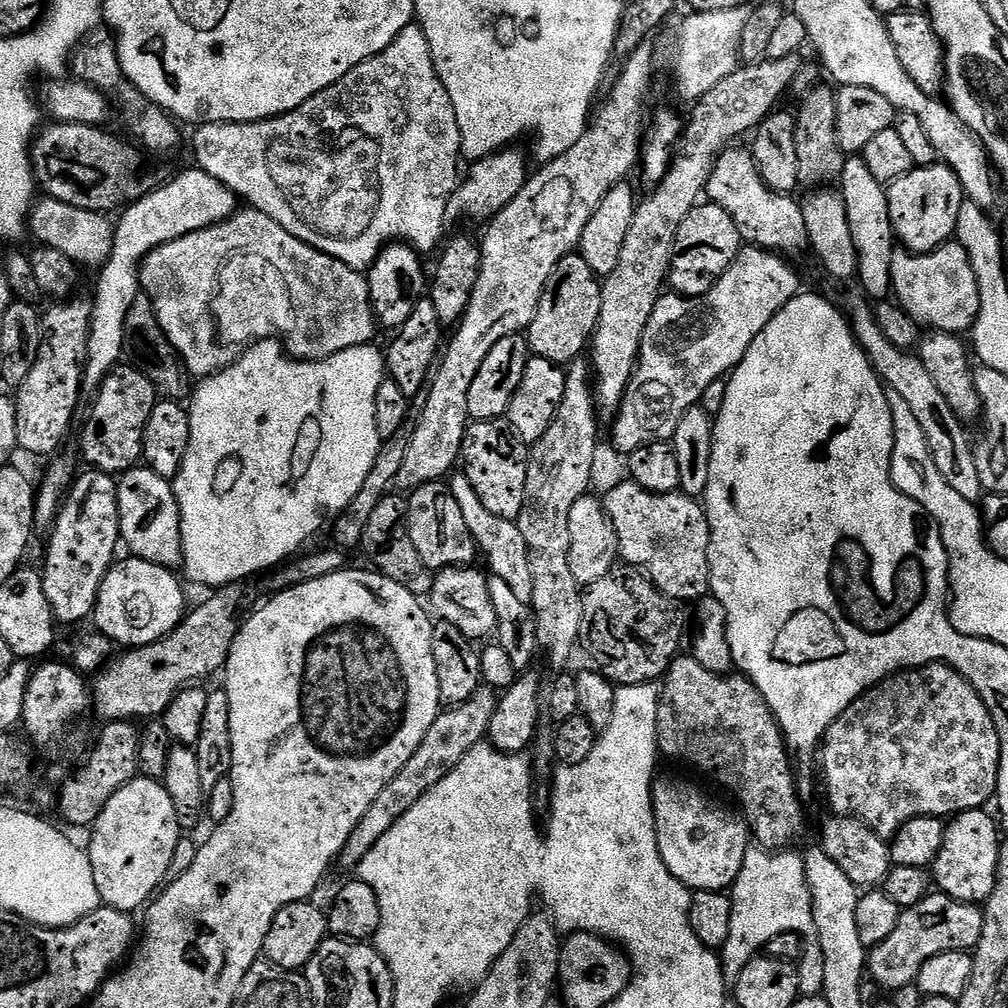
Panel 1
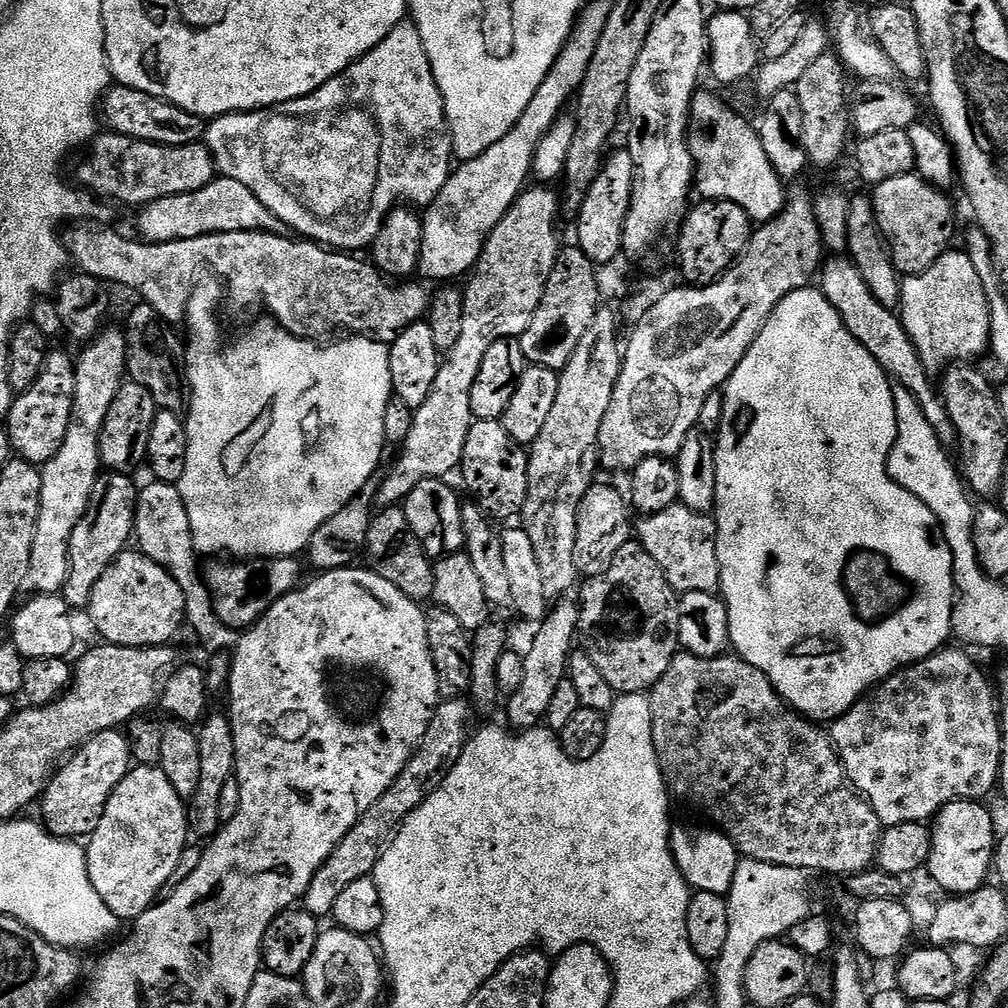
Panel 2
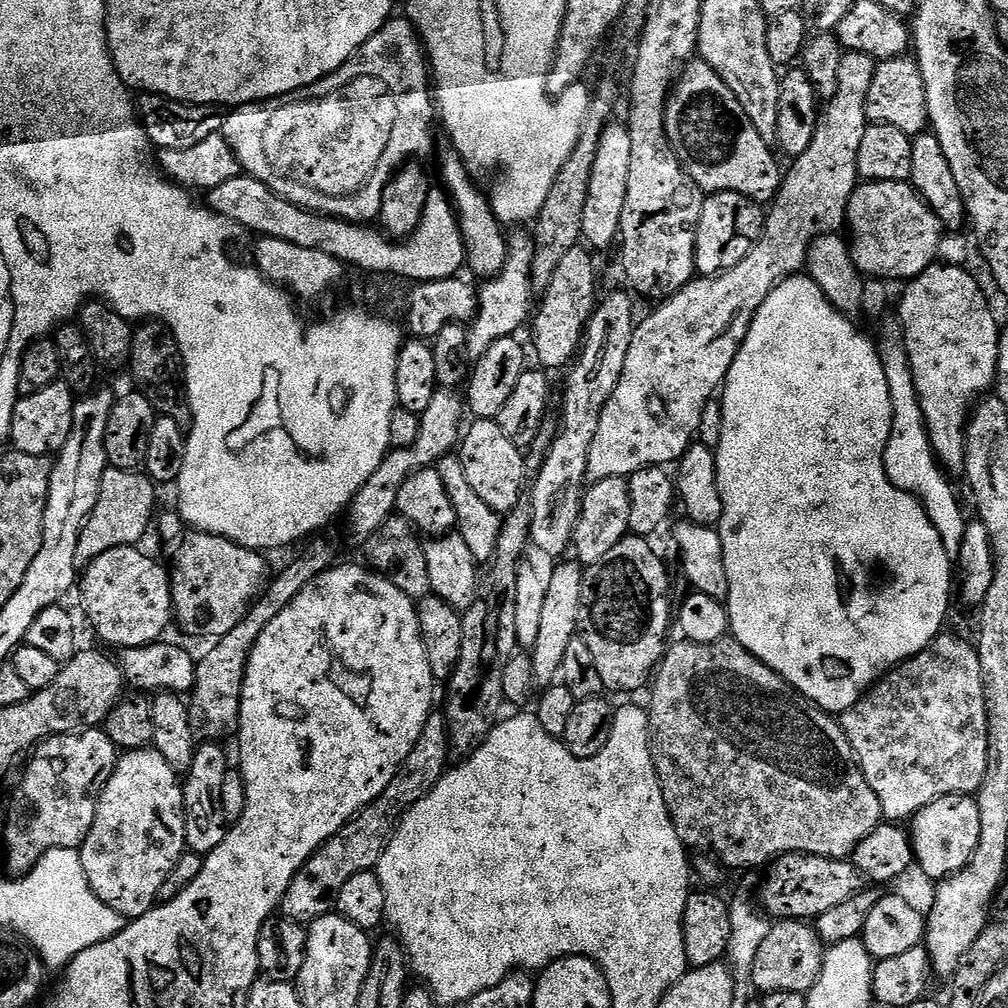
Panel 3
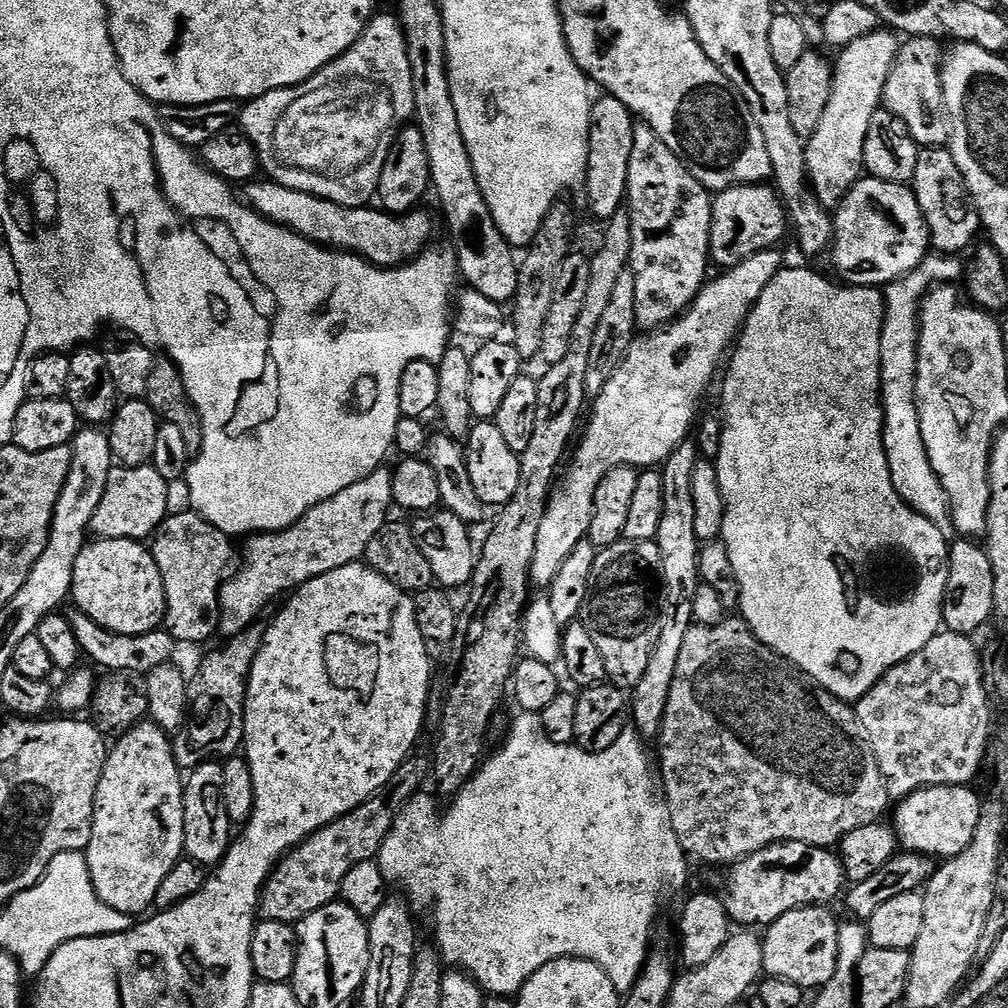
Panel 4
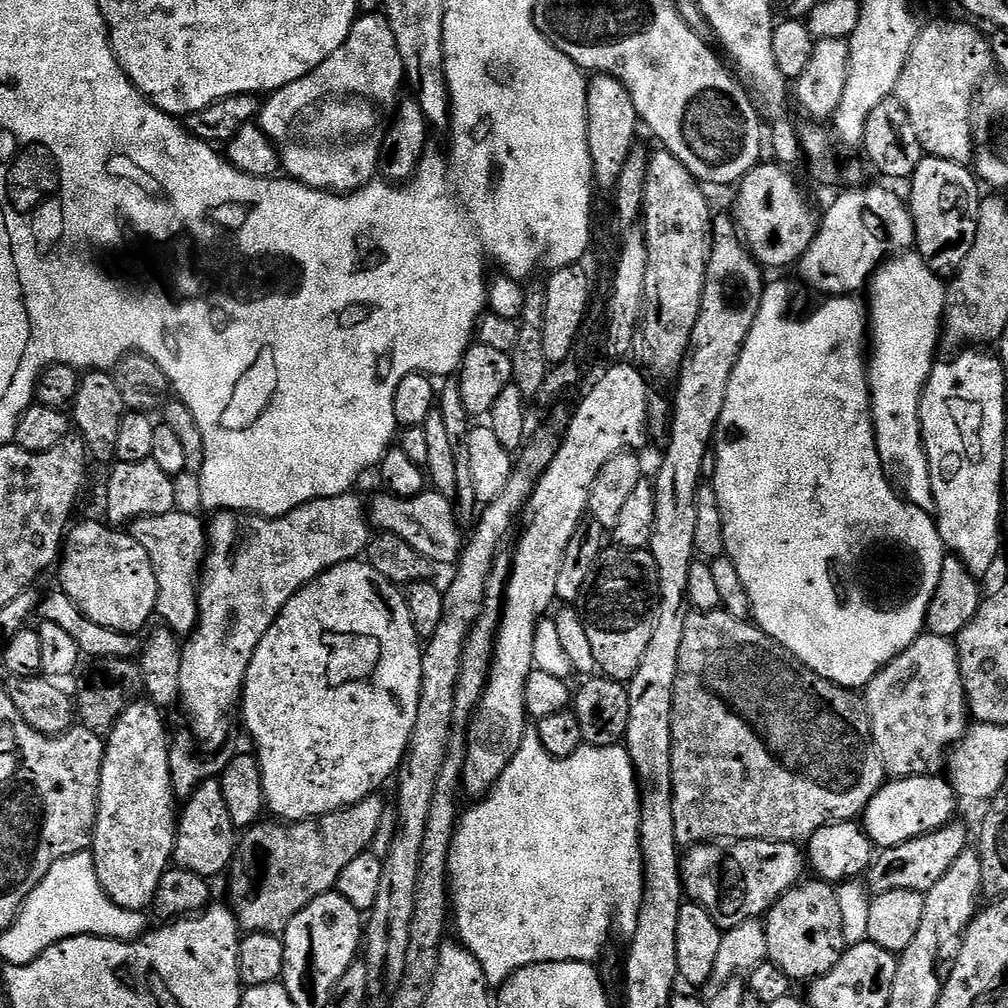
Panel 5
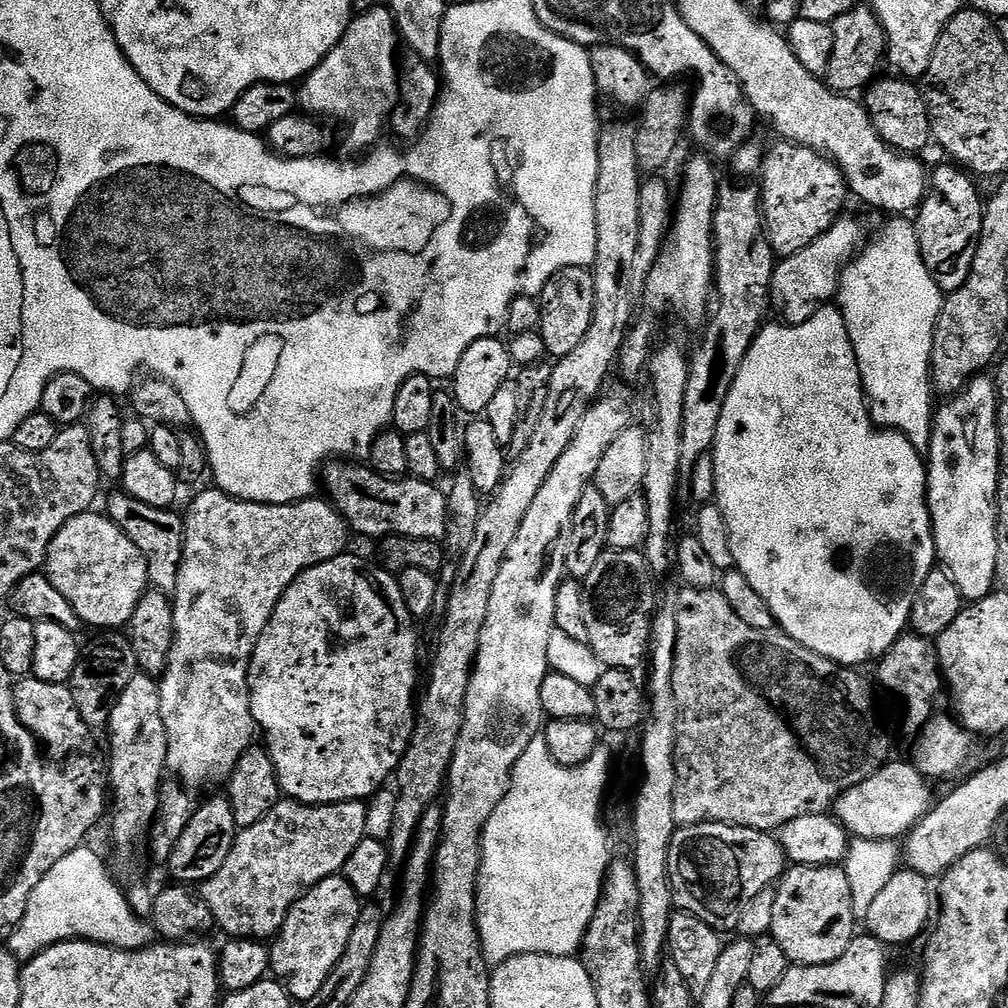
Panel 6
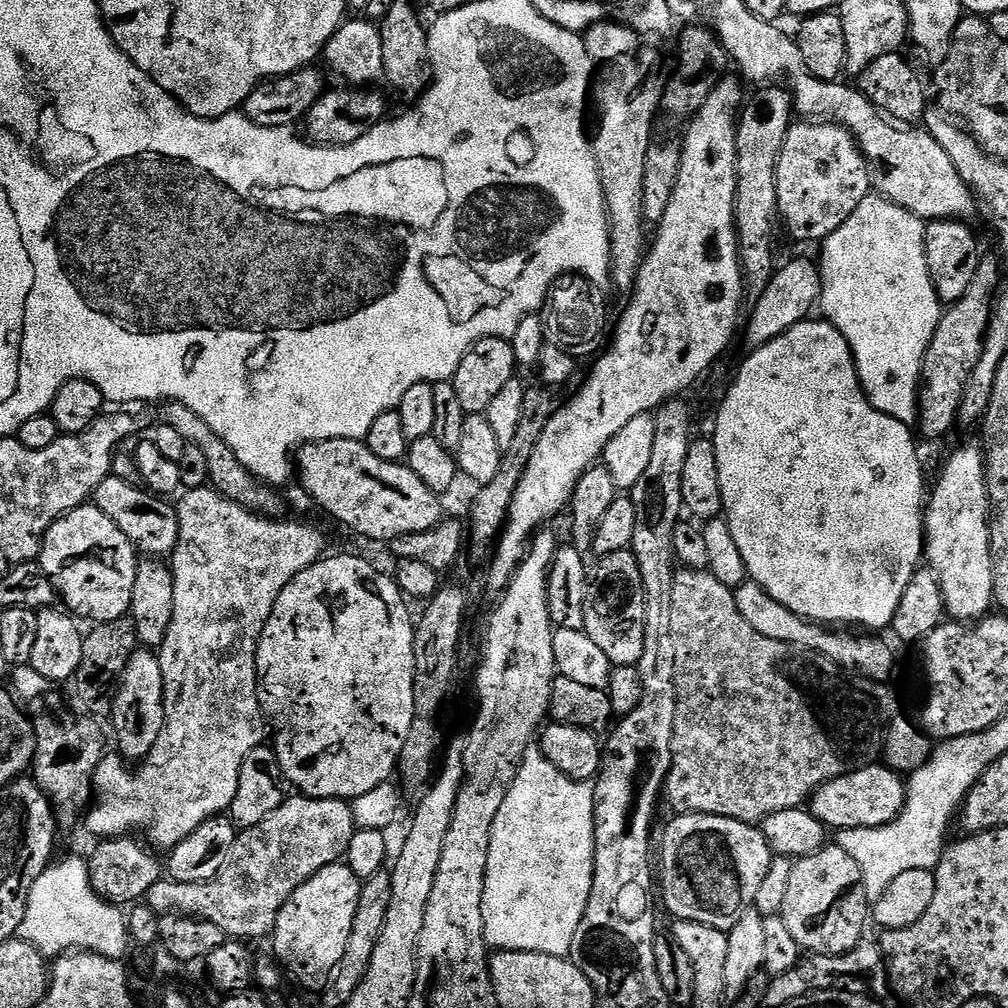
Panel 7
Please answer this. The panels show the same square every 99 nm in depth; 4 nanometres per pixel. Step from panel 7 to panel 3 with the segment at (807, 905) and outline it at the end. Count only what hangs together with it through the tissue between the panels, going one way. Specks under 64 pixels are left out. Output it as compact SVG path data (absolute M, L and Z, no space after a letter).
M781 920L773 923L766 934L766 942L758 946L758 954L752 963L751 987L757 993L799 992L807 994L822 974L825 944L815 927L802 920Z

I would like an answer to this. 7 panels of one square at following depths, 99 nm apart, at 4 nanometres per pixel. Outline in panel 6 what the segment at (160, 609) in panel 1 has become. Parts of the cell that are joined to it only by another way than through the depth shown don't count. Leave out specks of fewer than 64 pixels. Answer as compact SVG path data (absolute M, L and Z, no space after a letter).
M89 510L70 518L62 530L52 539L52 545L48 548L46 561L47 578L56 587L58 594L74 606L74 610L80 615L85 625L93 624L100 630L120 630L132 620L136 607L145 592L149 591L150 581L148 578L148 559L130 542L130 538L117 526L114 521L109 520L107 515L96 513L96 510Z

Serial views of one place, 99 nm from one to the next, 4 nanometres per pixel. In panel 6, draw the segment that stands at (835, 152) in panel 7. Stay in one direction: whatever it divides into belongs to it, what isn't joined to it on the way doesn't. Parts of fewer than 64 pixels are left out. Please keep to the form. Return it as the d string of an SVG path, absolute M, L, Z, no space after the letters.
M776 142L764 158L764 175L760 189L760 203L764 209L764 226L768 234L768 245L777 257L783 258L806 250L814 238L822 238L845 211L844 203L850 200L848 183L834 161L827 159L822 152L804 148L801 144Z

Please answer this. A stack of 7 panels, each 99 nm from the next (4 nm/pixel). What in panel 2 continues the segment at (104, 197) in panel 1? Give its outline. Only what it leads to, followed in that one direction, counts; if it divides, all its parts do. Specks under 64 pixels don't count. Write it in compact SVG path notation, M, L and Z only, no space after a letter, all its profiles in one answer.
M104 130L87 145L86 151L88 153L85 154L84 161L76 168L77 178L75 179L93 196L97 198L105 196L108 200L121 200L124 204L143 206L153 204L155 200L170 198L174 194L190 194L194 190L202 190L202 186L210 186L210 182L218 176L212 151L204 142L186 146L166 146Z

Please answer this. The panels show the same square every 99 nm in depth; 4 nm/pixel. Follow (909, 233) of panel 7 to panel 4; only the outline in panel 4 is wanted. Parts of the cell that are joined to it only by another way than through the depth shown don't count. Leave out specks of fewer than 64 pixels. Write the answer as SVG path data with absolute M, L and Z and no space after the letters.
M929 254L924 261L901 280L887 285L884 295L884 329L880 339L880 386L882 389L882 403L884 405L884 449L886 462L890 466L890 478L894 482L894 490L918 514L922 514L942 535L951 537L954 529L952 526L952 512L948 509L948 499L940 485L938 474L930 466L930 458L926 454L926 446L922 442L922 426L918 414L918 401L916 399L916 367L920 353L920 330L922 327L922 301L933 286L940 286L951 272L960 268L961 261L943 254Z

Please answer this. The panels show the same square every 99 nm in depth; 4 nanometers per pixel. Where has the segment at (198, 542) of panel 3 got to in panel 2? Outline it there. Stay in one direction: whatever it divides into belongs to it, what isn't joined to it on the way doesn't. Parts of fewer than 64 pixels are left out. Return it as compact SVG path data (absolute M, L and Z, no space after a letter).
M270 556L267 558L240 558L235 562L228 562L232 564L212 564L207 565L206 571L203 573L204 583L208 585L209 591L212 592L212 598L214 601L214 605L216 608L216 613L218 614L218 618L220 621L224 623L225 629L232 630L232 628L240 628L239 630L247 630L252 627L253 624L256 623L257 620L260 619L261 616L264 615L265 610L267 610L271 604L274 602L278 602L287 592L293 592L296 587L301 583L300 580L300 564L299 559L296 556Z

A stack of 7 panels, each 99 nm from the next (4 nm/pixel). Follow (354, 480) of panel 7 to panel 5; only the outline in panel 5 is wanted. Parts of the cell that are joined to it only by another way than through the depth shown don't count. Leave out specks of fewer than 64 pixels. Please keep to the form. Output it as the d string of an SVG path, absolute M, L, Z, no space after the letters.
M387 490L381 491L381 493L381 496L373 498L372 504L370 500L366 508L368 519L373 529L380 532L389 532L406 542L410 542L410 546L414 546L414 550L418 550L437 565L449 564L449 566L452 566L459 561L462 551L462 531L455 522L453 501L449 497L443 496L443 494L435 490L425 490L417 494L417 496L393 496Z

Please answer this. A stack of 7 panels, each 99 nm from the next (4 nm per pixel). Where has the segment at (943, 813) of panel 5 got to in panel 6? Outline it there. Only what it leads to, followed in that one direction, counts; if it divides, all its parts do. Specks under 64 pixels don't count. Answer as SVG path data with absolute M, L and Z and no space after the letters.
M889 762L866 782L858 782L834 801L834 815L853 837L861 840L896 840L907 837L934 803L929 781L910 762Z

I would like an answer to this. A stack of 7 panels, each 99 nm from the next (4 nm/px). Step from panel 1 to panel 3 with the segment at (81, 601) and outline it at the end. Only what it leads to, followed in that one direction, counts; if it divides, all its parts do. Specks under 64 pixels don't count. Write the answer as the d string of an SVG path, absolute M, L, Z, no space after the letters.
M109 466L102 474L102 490L98 490L98 502L94 502L94 510L82 526L82 534L78 538L77 561L87 562L98 558L98 554L106 554L106 550L139 545L148 527L151 524L153 527L158 512L156 491L156 481L143 471L131 472Z

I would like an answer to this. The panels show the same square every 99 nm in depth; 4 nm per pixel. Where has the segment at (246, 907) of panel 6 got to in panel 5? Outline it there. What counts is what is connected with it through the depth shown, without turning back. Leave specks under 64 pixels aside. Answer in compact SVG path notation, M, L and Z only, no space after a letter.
M380 794L367 796L362 802L314 820L251 825L239 841L226 876L230 904L241 929L245 933L282 934L286 926L290 926L294 914L310 906L314 898L333 891L343 868L358 858L358 854L371 849L375 834L386 817L382 797Z

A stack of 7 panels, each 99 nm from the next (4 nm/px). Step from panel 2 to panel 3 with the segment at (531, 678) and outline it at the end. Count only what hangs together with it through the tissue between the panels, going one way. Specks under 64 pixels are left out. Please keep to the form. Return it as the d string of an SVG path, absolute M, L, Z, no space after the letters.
M579 563L560 564L547 577L546 606L542 610L542 627L538 630L538 638L531 645L530 655L534 666L534 678L537 685L548 686L560 676L562 657L570 642L577 636L582 624L582 605L584 602L584 581L586 572Z

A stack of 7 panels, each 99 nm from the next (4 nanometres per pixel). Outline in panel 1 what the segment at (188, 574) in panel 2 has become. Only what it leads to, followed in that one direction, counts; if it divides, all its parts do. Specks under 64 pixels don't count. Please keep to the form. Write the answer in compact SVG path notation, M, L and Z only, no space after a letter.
M137 466L119 477L116 493L123 547L128 547L127 551L140 560L179 569L184 562L184 551L175 487L166 478L154 474L154 470Z

